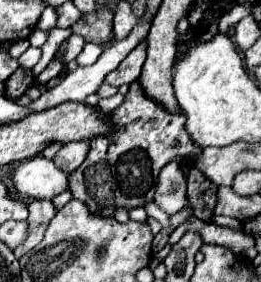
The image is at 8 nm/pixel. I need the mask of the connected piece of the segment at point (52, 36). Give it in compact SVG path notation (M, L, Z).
M55 27L49 31L46 43L41 47L42 51L53 51L53 57L64 40L72 35L71 27L61 29Z

